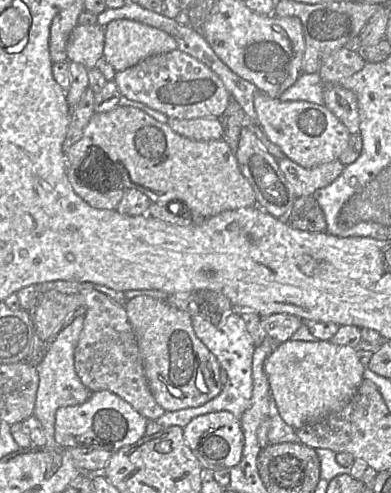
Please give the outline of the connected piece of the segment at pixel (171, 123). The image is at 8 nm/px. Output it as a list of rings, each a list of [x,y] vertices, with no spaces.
[[[169,118],[166,123],[175,133],[195,140],[211,141],[222,139],[223,129],[217,118],[180,120]]]

